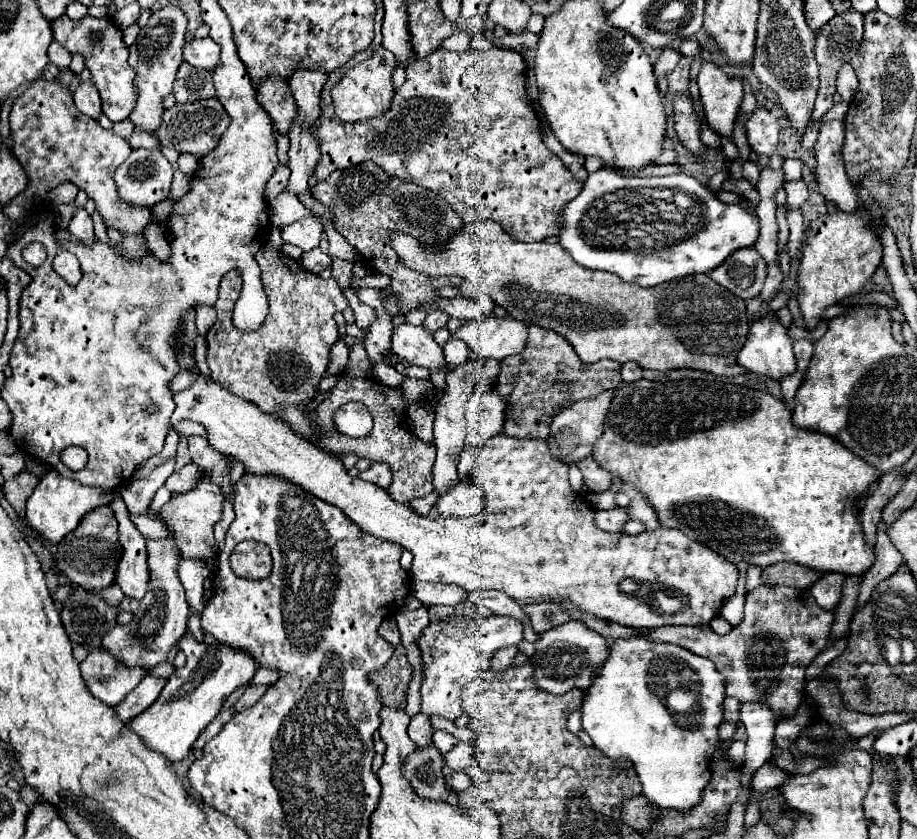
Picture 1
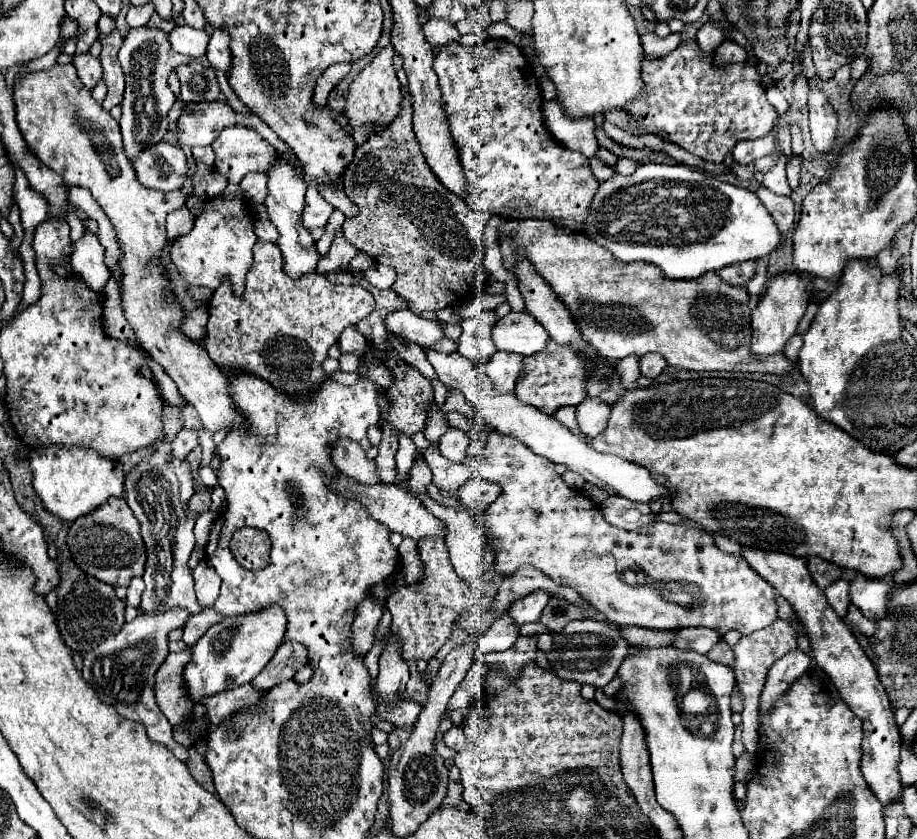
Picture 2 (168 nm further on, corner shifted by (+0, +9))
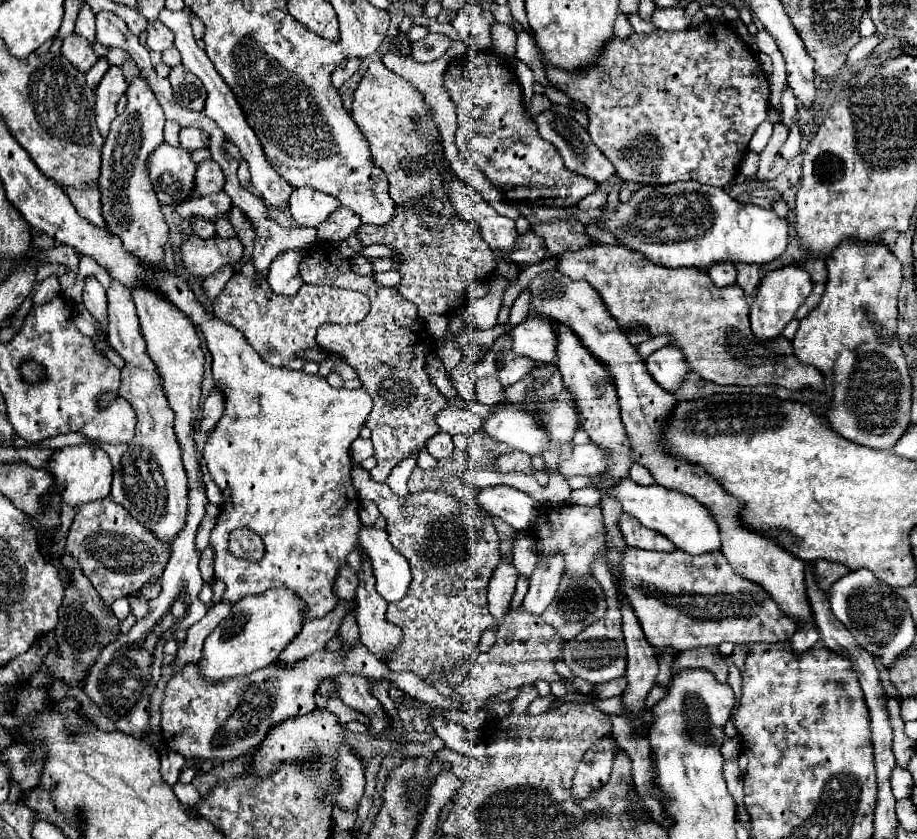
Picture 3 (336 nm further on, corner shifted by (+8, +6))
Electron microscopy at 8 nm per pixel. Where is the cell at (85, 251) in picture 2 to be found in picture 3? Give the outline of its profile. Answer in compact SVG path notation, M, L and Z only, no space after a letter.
M95 276L85 278L85 288L83 288L83 306L99 320L101 328L105 330L105 310L107 310L107 298L105 298L105 288L99 284Z

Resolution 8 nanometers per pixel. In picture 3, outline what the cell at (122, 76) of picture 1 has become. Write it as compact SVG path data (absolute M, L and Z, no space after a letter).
M109 66L109 70L105 72L103 80L99 82L99 86L95 90L97 126L103 136L107 136L109 124L117 116L115 106L117 106L119 98L125 94L125 90L127 90L127 80L123 76L123 70L119 66Z

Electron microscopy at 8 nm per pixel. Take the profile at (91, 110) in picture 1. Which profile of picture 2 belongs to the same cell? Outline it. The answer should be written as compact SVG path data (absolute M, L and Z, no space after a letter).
M89 51L75 55L73 65L77 69L77 75L81 79L81 83L87 89L93 89L97 85L97 81L101 81L101 61L97 57L93 57Z

